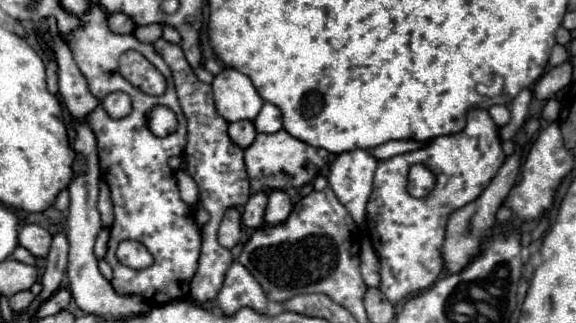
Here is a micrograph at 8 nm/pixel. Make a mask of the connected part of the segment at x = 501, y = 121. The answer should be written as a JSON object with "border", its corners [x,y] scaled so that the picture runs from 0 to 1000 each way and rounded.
{"border":[[[856,325],[856,331],[849,331],[849,350],[852,350],[852,368],[866,387],[866,393],[873,393],[880,375],[884,375],[884,337],[877,331],[877,325]]]}

